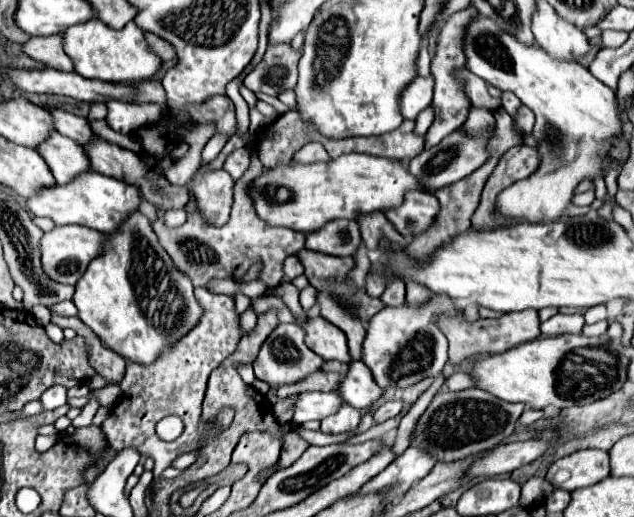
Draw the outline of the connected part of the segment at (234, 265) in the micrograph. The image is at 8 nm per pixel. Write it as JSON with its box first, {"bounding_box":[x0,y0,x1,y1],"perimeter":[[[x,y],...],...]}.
{"bounding_box":[153,154,305,288],"perimeter":[[[251,154],[249,170],[243,174],[241,180],[235,182],[235,204],[231,220],[221,228],[207,226],[207,222],[203,222],[199,212],[187,216],[187,222],[183,226],[169,228],[163,222],[165,208],[157,208],[157,220],[153,222],[153,232],[157,234],[165,252],[171,256],[177,270],[187,274],[193,286],[207,286],[211,280],[221,280],[221,278],[241,282],[247,270],[255,264],[263,266],[259,274],[259,280],[263,284],[267,284],[269,288],[279,286],[279,282],[283,280],[283,270],[281,270],[283,260],[293,252],[305,248],[305,234],[291,228],[271,228],[265,222],[259,222],[253,204],[245,194],[245,186],[249,186],[249,182],[257,178],[257,174],[261,174],[263,170],[265,168],[261,166],[261,162],[257,162],[257,154]]]}

